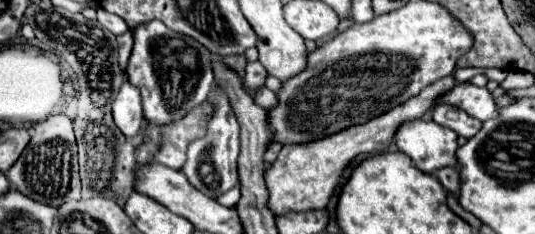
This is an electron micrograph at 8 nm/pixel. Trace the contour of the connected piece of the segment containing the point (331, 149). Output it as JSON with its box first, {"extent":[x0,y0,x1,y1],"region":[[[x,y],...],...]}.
{"extent":[265,76,455,216],"region":[[[447,76],[447,78],[427,86],[425,90],[421,90],[415,98],[409,98],[405,104],[401,104],[365,124],[351,126],[349,130],[343,130],[343,132],[323,138],[319,142],[309,142],[303,146],[291,146],[291,144],[283,146],[277,160],[265,170],[265,184],[267,184],[267,192],[269,192],[267,208],[273,212],[273,216],[325,208],[333,194],[333,188],[337,186],[337,182],[341,178],[341,172],[353,158],[373,156],[373,152],[375,154],[387,152],[395,138],[395,130],[399,128],[399,122],[403,124],[411,118],[421,118],[433,106],[435,98],[441,96],[443,92],[451,90],[453,84],[455,84],[455,78]]]}

